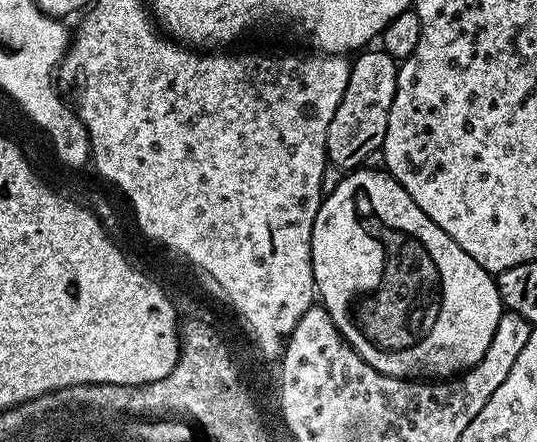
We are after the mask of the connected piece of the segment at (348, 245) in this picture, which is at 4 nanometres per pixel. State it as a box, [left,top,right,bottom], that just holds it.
[311,167,503,379]

